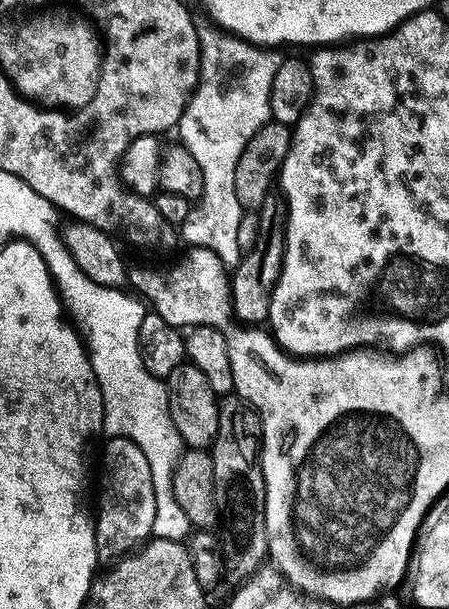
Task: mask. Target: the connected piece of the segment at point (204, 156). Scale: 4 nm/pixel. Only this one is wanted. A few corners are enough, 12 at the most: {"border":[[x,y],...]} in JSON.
{"border":[[195,18],[182,141],[203,199],[181,238],[243,255],[237,162],[284,55]]}

